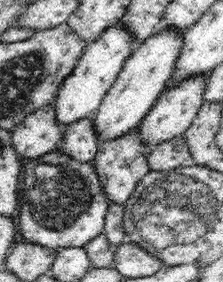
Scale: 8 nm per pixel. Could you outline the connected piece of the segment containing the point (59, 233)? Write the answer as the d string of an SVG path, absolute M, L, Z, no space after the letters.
M60 149L21 161L24 185L20 193L20 230L26 242L55 249L80 248L104 233L104 220L114 202L104 193L93 161L76 160Z

